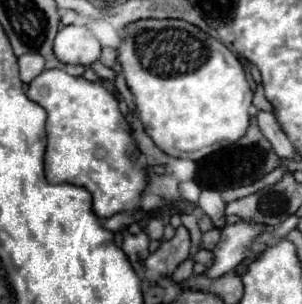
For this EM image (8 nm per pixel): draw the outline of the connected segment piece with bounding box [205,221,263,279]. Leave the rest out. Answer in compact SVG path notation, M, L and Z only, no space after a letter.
M239 221L235 225L221 229L221 239L213 249L213 263L207 267L205 275L209 279L223 277L233 271L251 249L251 243L257 235L263 233L263 225L247 225L247 221Z

